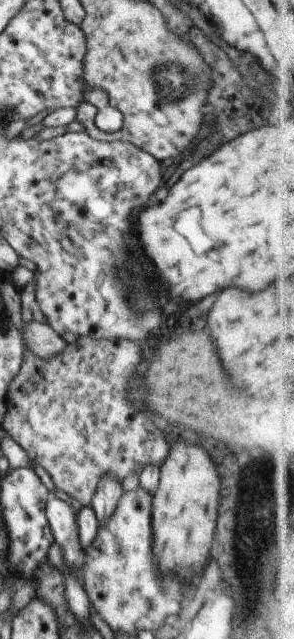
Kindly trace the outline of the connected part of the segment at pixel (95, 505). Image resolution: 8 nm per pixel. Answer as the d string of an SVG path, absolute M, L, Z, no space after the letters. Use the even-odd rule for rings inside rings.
M108 474L102 478L90 503L99 524L105 524L113 517L123 494L121 482L115 476Z

